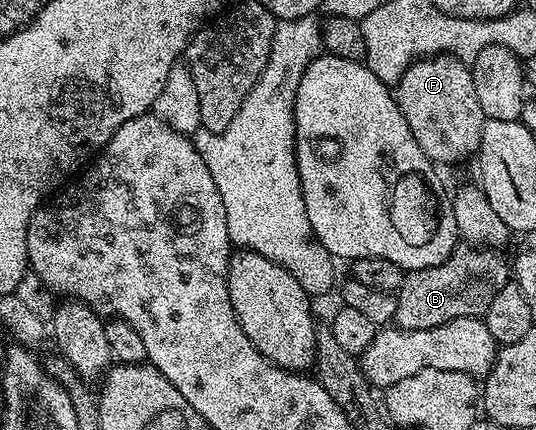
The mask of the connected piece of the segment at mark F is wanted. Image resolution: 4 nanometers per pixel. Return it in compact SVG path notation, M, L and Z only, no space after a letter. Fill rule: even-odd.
M447 53L422 57L413 61L394 85L394 96L396 106L402 111L418 147L422 147L429 162L436 164L437 161L440 165L452 165L455 161L464 161L467 157L475 158L479 154L482 127L486 118L475 95L472 70L467 64Z

